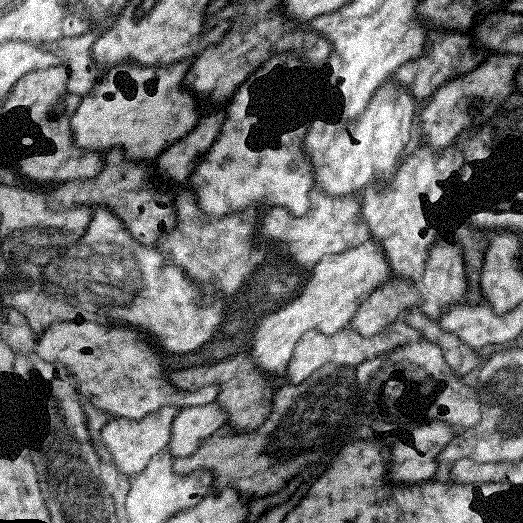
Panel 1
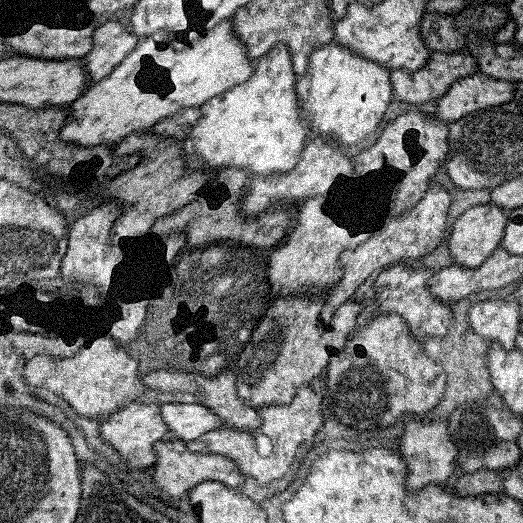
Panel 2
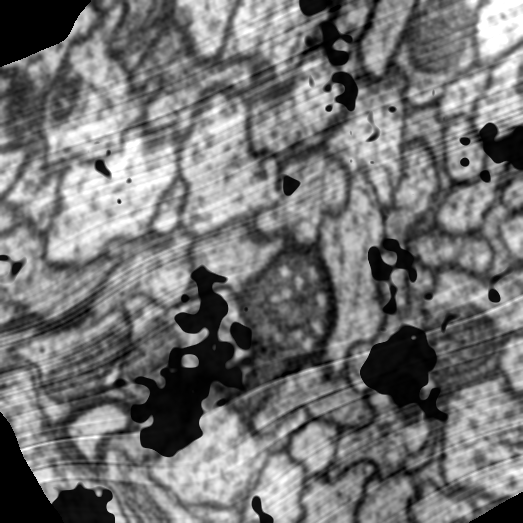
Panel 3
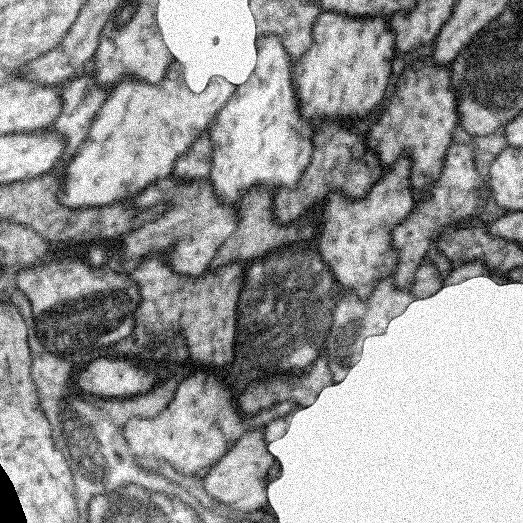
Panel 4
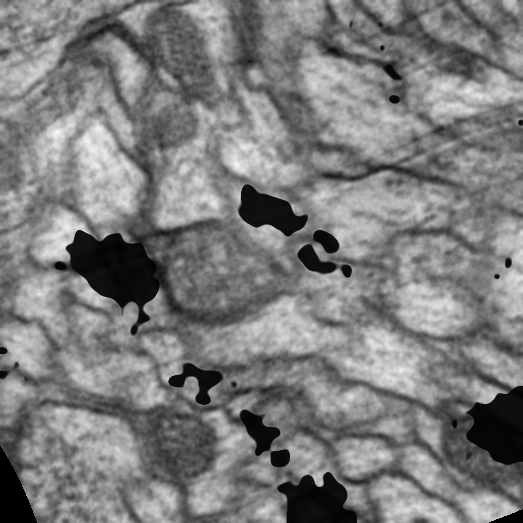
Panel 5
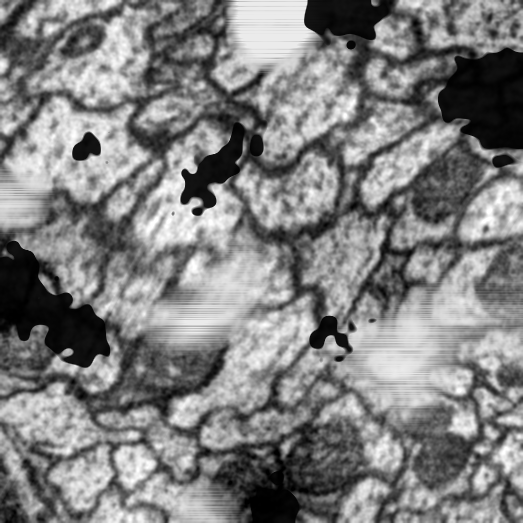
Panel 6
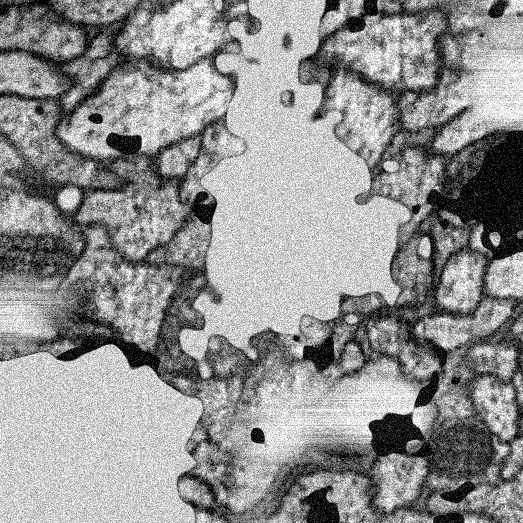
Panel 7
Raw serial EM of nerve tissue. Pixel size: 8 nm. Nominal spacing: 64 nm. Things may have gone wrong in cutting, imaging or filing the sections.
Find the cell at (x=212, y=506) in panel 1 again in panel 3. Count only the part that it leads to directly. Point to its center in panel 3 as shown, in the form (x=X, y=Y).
(x=385, y=506)

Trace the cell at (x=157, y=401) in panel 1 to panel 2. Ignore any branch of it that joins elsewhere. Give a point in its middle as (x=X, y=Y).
(x=104, y=378)

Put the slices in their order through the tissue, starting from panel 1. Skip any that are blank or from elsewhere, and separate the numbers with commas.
1, 6, 3, 5, 7, 4, 2

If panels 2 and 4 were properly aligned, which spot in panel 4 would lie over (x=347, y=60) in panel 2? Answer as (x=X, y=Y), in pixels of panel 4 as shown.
(x=348, y=16)

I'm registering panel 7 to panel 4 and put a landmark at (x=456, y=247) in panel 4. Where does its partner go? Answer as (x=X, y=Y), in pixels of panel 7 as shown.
(x=388, y=327)

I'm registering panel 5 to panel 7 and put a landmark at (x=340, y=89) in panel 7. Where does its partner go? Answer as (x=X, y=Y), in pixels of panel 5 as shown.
(x=483, y=265)

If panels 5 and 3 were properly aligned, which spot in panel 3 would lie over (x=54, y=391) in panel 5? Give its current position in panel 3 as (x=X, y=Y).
(x=428, y=460)

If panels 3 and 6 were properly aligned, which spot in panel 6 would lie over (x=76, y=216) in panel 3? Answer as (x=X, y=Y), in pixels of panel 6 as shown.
(x=48, y=139)

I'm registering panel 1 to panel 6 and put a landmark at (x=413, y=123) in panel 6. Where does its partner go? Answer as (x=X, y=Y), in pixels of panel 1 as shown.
(x=482, y=51)

